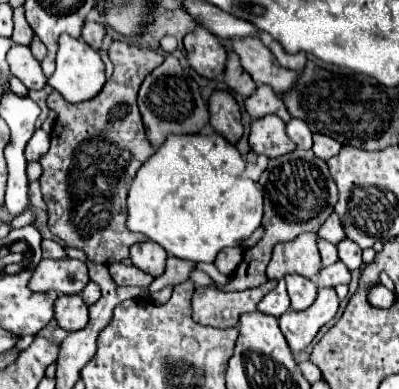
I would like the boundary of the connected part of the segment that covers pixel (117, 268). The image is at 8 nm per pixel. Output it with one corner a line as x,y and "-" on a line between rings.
112,264
110,268
110,276
118,286
138,286
138,288
146,288
152,284
152,276
140,272
136,266
126,266
126,264

